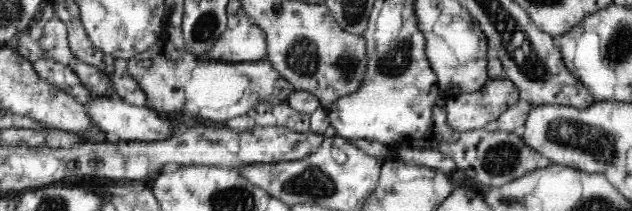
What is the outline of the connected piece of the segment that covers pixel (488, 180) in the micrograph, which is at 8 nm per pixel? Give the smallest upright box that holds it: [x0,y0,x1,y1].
[420,106,551,187]

